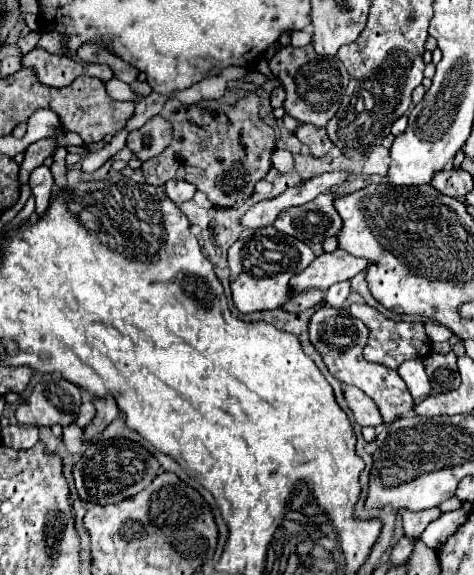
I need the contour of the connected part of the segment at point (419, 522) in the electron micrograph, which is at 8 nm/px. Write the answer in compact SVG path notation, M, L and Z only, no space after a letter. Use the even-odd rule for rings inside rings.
M428 508L428 510L420 510L420 512L412 512L412 510L402 510L400 512L402 522L404 522L404 534L412 540L418 540L420 534L426 530L426 526L440 518L442 512L440 508Z

